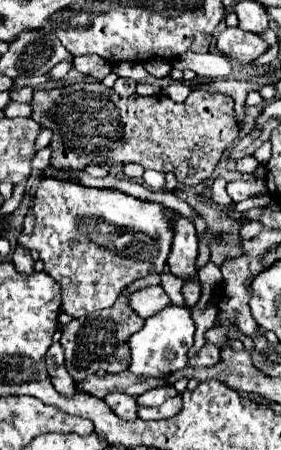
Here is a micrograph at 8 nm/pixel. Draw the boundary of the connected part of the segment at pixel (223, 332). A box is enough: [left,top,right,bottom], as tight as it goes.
[207,255,263,347]

